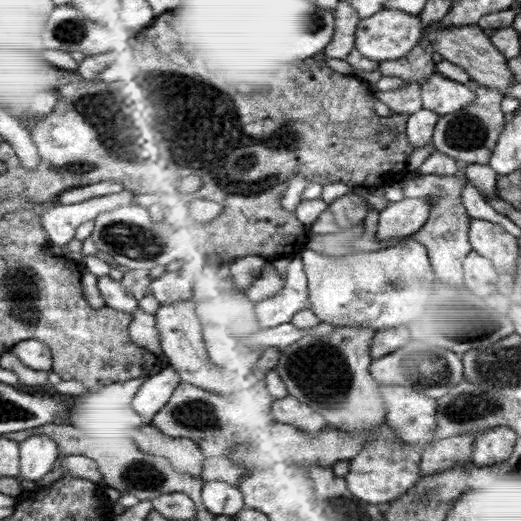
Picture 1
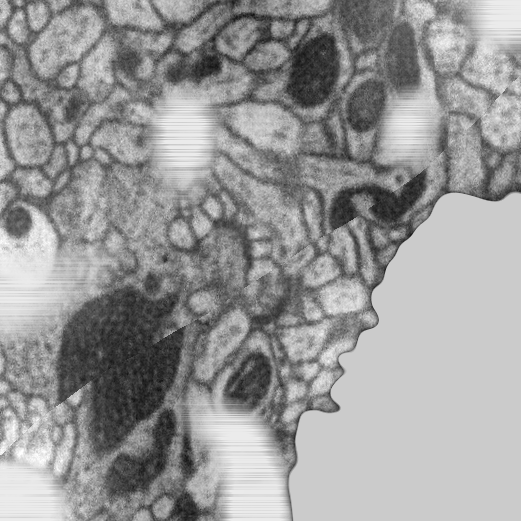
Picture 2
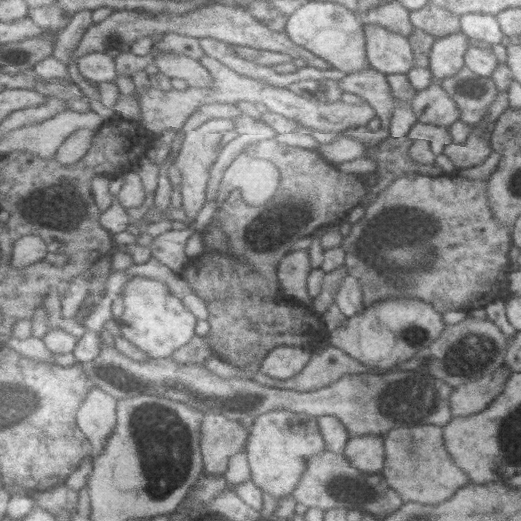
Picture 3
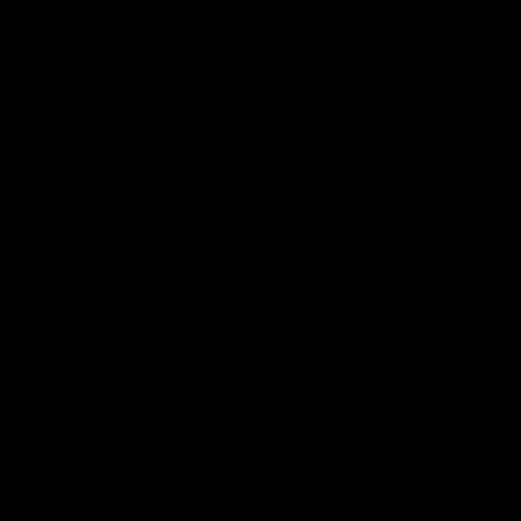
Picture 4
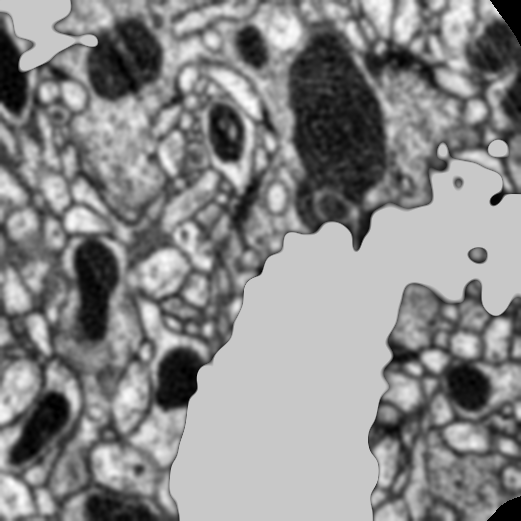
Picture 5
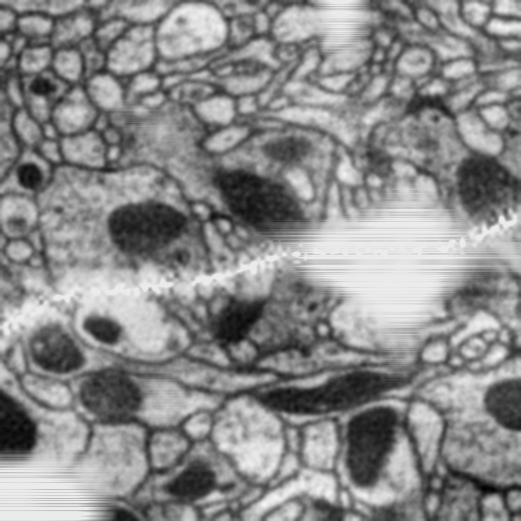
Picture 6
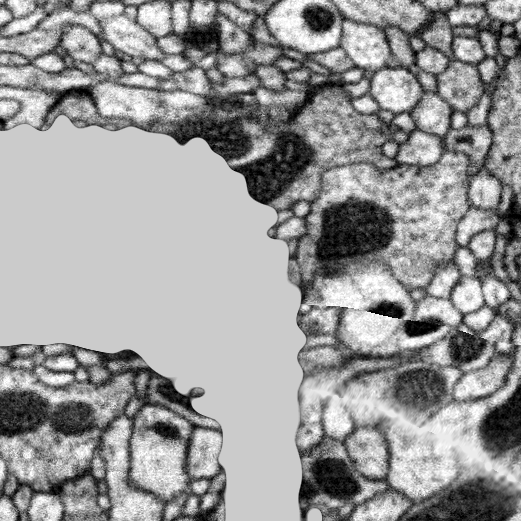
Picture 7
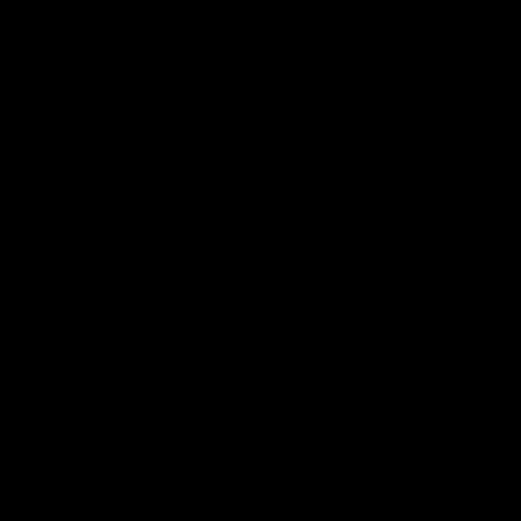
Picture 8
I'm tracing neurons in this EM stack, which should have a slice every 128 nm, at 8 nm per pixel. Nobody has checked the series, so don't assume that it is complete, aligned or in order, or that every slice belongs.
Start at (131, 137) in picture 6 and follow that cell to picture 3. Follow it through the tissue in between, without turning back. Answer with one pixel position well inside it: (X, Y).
(241, 285)

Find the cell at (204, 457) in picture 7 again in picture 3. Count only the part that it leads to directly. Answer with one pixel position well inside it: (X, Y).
(222, 438)

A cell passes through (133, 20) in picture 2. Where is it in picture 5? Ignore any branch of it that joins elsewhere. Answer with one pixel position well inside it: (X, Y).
(464, 437)

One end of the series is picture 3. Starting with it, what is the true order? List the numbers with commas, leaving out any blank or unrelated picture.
3, 6, 7, 5, 1, 2

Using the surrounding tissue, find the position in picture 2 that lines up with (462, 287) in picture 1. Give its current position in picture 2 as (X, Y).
(284, 69)

